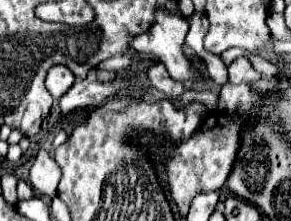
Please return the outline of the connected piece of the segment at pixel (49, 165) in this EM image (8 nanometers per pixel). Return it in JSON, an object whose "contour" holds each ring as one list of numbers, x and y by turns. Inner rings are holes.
{"contour":[[39,151,39,155,35,157,35,163,31,167,31,173,29,173,29,183,39,193,43,193,47,197,55,197,59,179,61,179,61,171,59,171,57,163,53,161,53,157,47,151]]}

